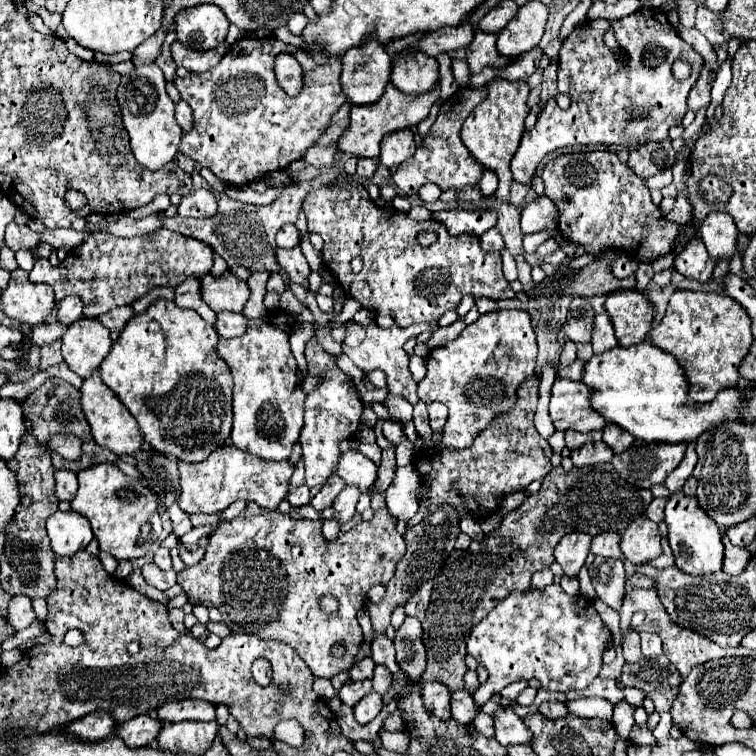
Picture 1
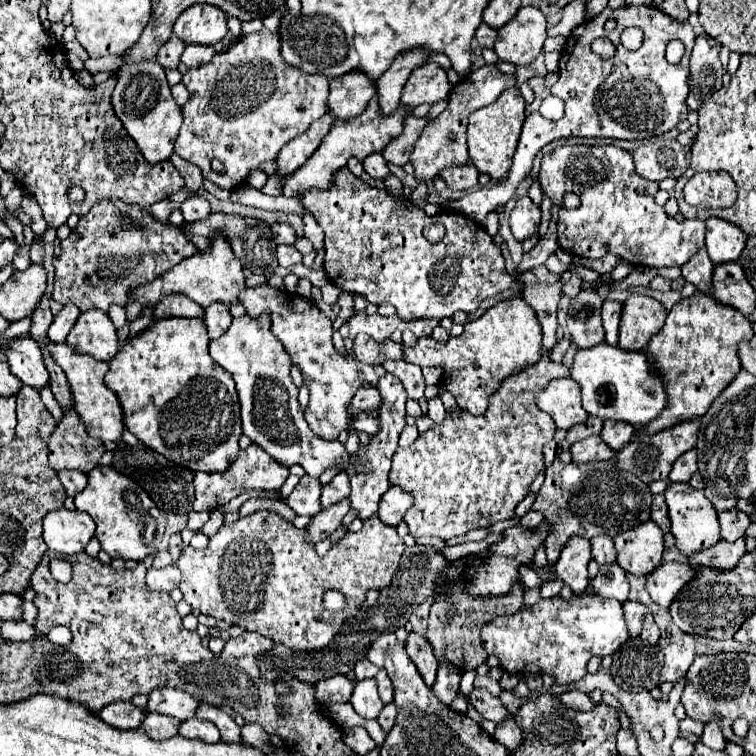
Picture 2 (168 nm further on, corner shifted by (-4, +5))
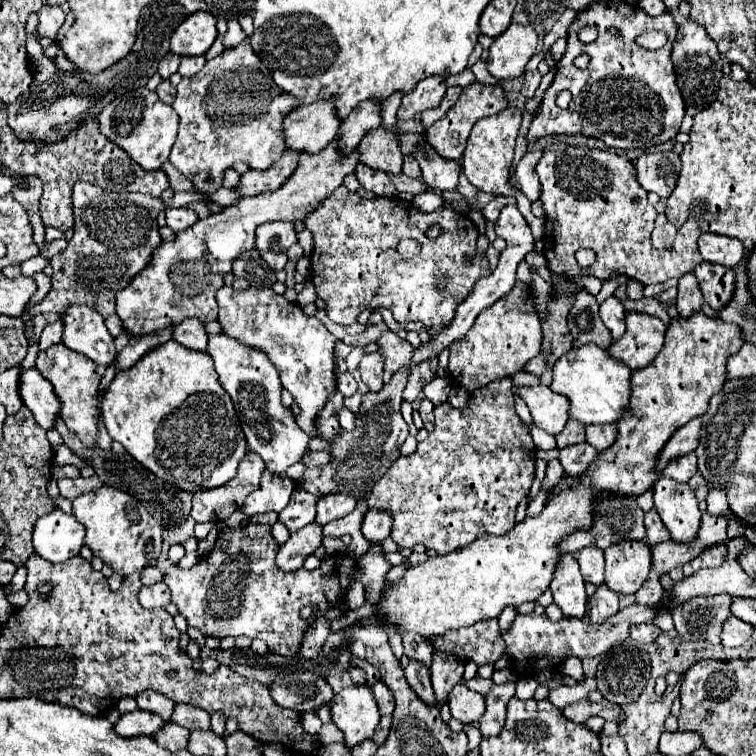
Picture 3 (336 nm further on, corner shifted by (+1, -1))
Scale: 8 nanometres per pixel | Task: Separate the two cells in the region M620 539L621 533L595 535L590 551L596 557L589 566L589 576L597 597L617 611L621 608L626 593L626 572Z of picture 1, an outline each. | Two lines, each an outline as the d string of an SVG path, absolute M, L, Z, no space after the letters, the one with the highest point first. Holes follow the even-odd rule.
M601 533L592 538L591 553L596 557L624 559L620 549L621 533Z
M595 557L589 576L597 597L613 610L619 610L626 593L624 559Z

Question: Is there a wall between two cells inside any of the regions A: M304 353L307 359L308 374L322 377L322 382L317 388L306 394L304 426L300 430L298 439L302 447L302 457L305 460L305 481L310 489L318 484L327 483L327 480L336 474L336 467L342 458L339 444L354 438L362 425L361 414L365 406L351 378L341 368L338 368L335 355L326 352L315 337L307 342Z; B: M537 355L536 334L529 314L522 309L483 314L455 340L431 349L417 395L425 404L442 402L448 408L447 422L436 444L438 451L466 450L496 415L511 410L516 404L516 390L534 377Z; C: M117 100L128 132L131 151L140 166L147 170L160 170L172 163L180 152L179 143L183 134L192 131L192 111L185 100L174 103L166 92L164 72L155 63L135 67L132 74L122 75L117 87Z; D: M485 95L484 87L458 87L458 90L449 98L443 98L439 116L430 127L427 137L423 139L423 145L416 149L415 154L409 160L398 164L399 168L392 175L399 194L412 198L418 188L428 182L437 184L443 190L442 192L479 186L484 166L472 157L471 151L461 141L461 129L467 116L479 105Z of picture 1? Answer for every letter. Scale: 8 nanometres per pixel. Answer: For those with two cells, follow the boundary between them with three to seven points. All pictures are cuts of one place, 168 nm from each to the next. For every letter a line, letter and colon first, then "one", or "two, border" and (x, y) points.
A: one
B: one
C: two, border (176, 103), (174, 107), (175, 121), (184, 132)
D: one

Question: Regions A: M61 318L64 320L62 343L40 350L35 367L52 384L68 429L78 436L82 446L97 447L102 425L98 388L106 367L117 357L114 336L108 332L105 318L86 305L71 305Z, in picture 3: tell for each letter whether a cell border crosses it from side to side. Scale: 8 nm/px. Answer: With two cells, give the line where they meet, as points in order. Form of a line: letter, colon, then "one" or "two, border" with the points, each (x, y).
A: two, border (61, 343), (84, 354), (106, 366)

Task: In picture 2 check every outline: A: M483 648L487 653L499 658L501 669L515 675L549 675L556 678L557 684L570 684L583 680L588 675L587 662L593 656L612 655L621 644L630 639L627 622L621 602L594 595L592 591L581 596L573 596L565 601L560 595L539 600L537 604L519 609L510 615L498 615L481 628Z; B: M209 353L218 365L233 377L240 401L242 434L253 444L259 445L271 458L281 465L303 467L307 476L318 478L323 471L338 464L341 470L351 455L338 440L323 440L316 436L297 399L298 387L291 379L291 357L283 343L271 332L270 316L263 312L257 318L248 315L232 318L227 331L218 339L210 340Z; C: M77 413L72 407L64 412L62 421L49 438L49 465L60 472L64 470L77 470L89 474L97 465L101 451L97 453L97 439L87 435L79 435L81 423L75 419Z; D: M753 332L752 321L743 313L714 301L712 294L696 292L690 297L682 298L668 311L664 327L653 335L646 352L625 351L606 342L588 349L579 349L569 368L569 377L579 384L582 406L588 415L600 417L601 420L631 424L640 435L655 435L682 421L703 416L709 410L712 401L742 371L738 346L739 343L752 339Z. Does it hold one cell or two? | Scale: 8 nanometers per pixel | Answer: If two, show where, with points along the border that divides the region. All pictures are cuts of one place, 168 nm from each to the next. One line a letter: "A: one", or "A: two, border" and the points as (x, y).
A: one
B: one
C: one
D: two, border (646, 352), (649, 367), (665, 389), (665, 407), (655, 418), (637, 429)

